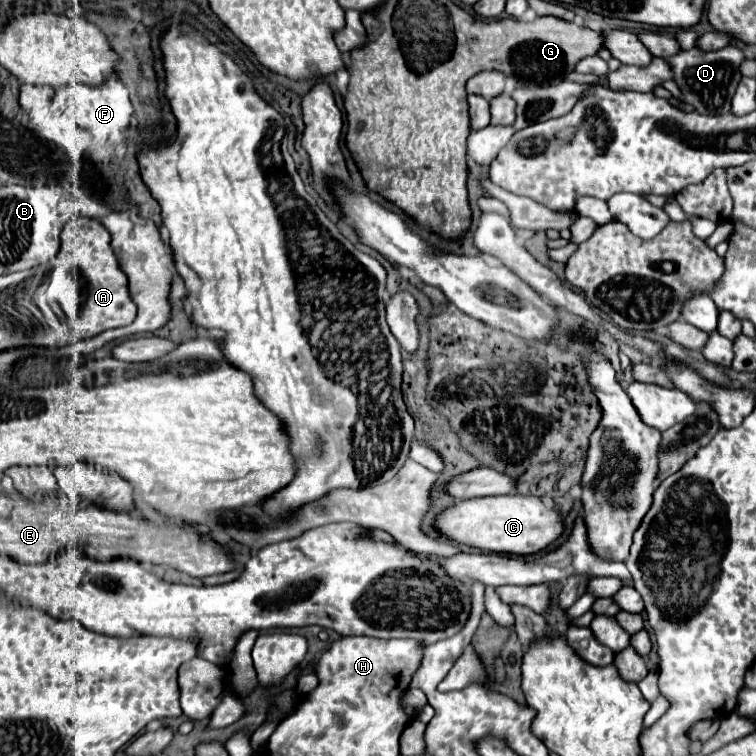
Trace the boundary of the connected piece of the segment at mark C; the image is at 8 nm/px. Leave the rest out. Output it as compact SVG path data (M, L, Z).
M492 495L456 501L436 517L432 527L440 535L448 537L458 545L476 547L488 553L510 553L510 555L538 553L546 545L556 541L564 529L558 511L548 509L540 501L540 497L522 497L522 495Z

